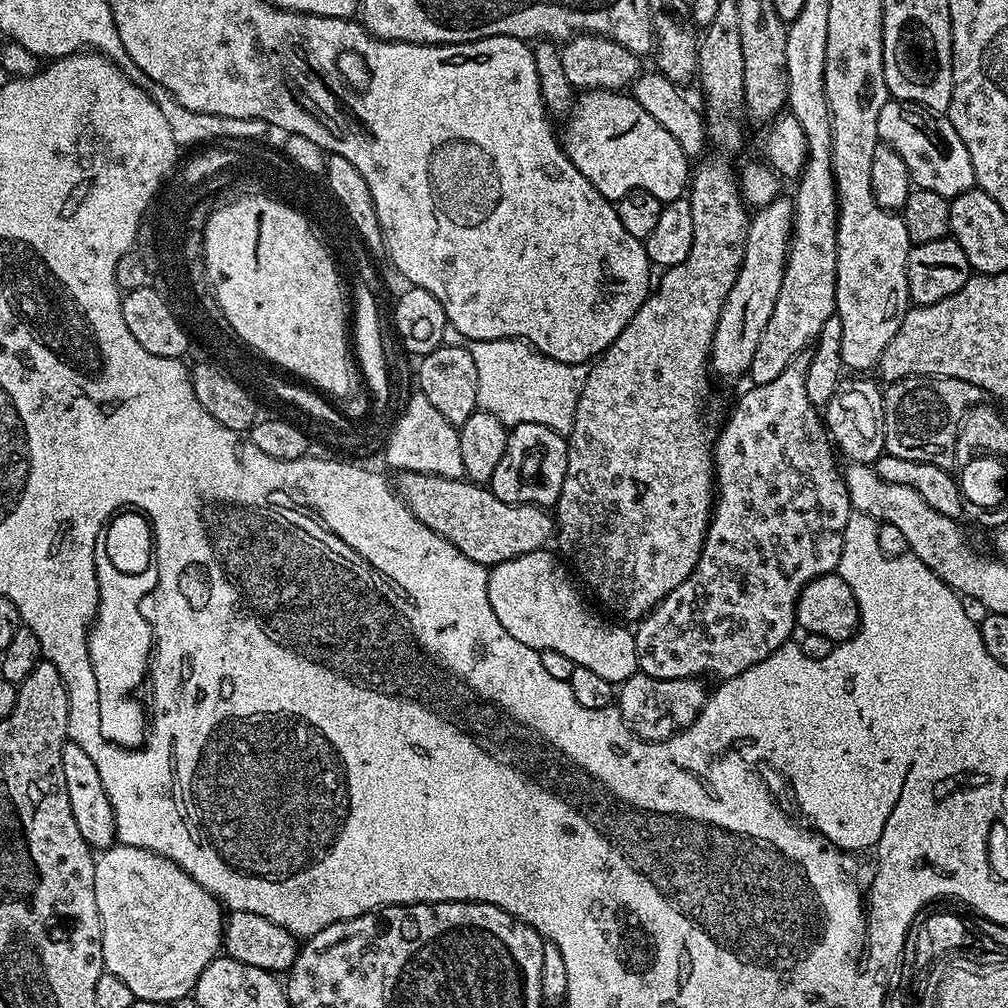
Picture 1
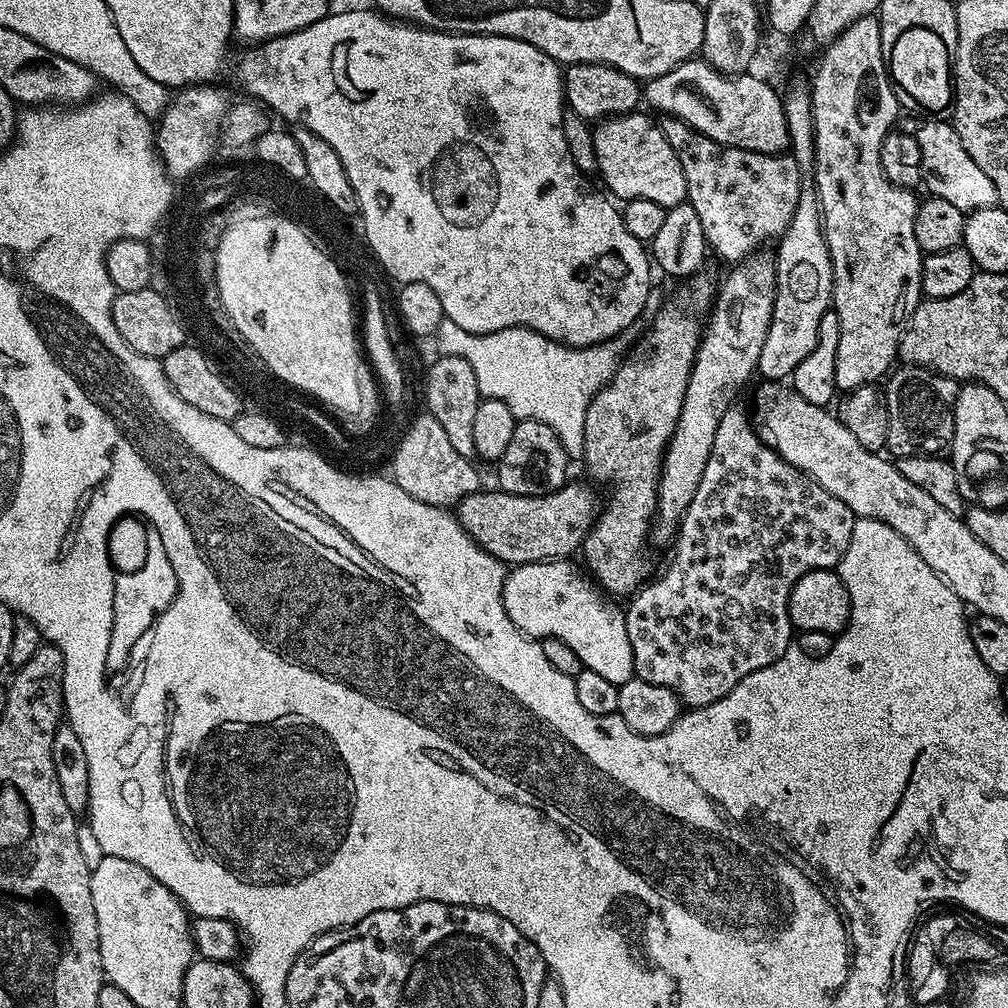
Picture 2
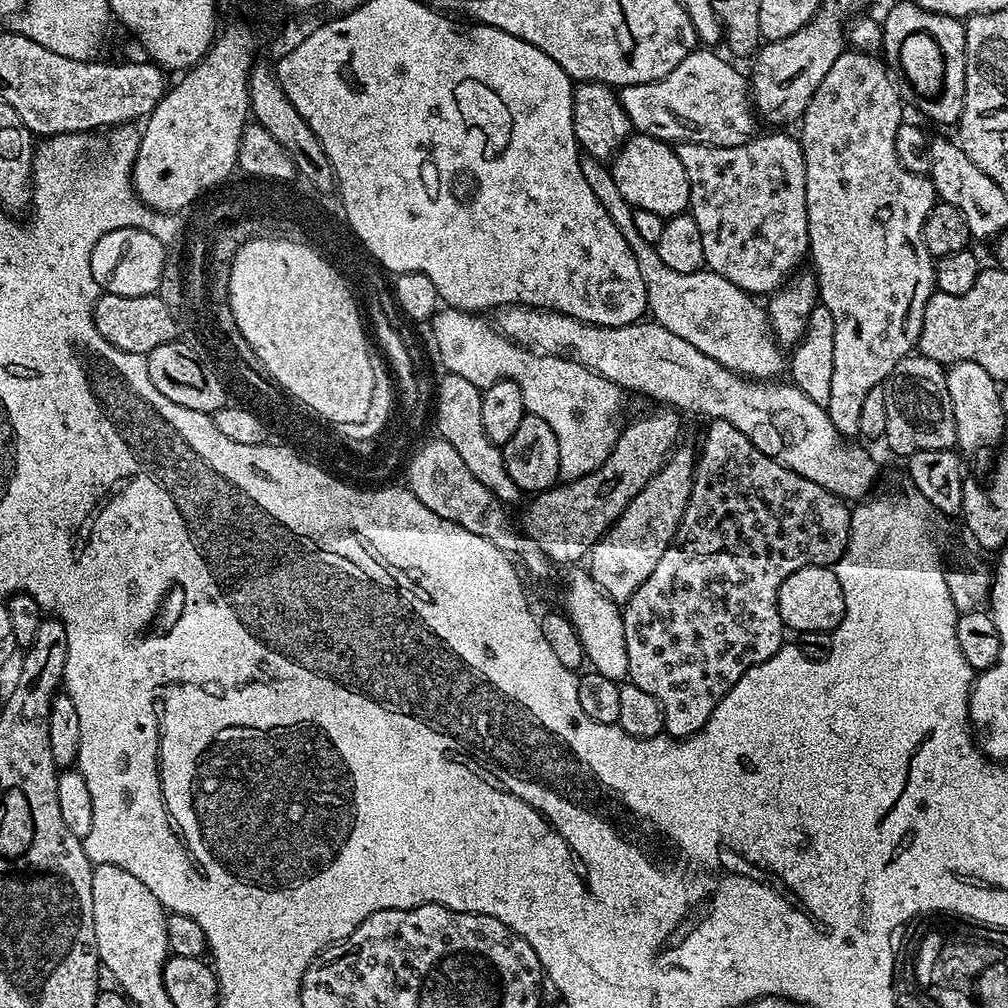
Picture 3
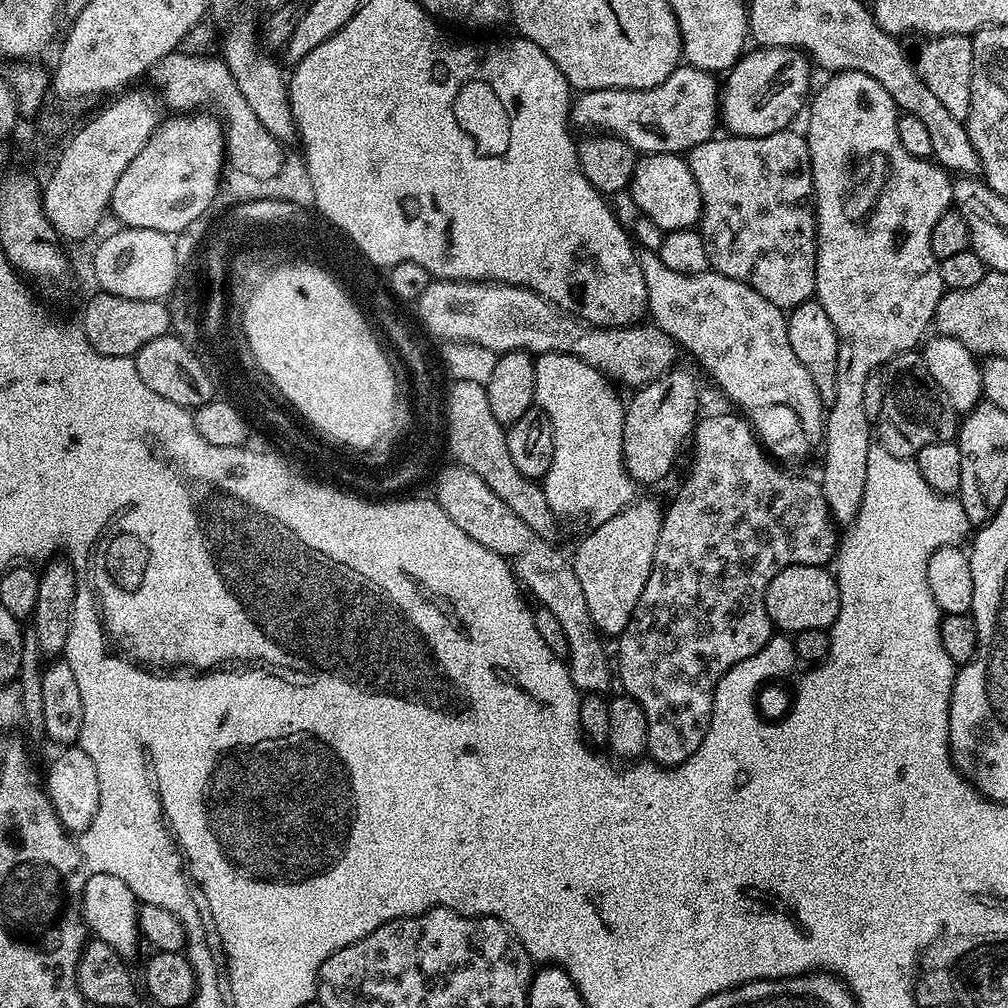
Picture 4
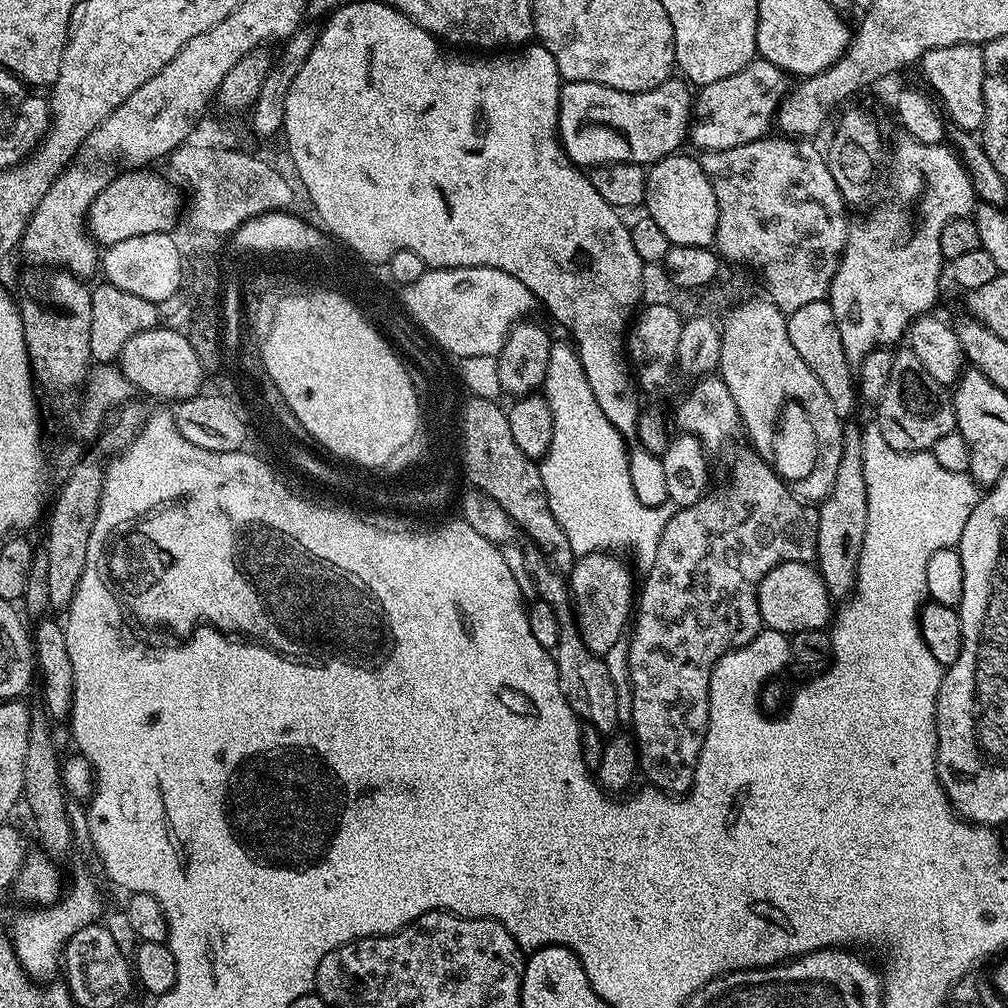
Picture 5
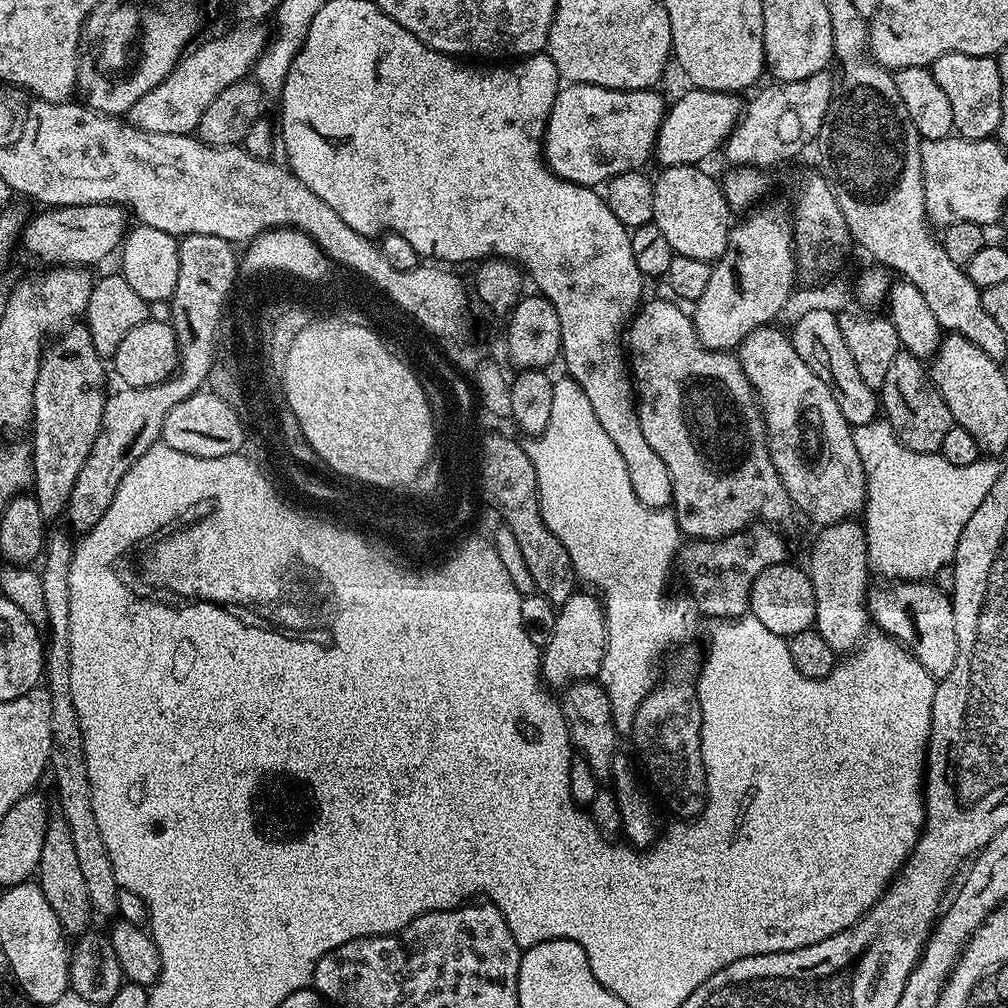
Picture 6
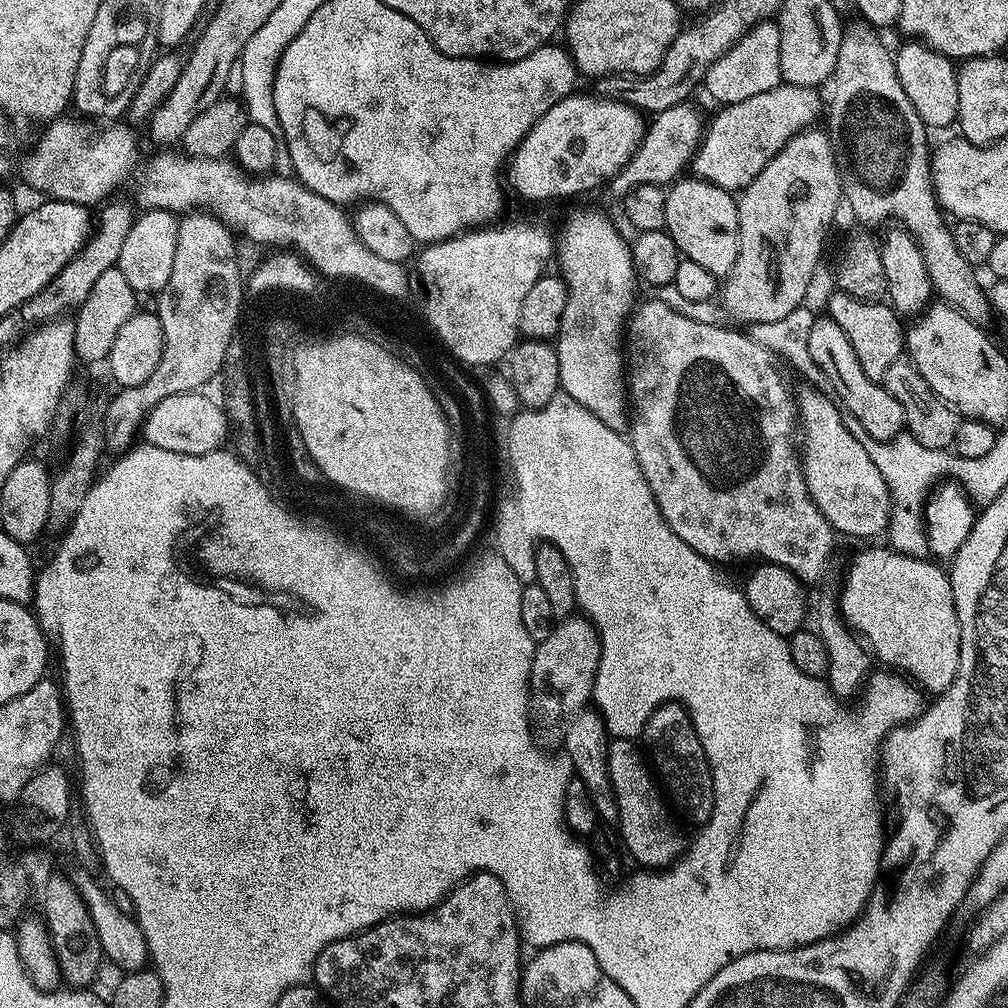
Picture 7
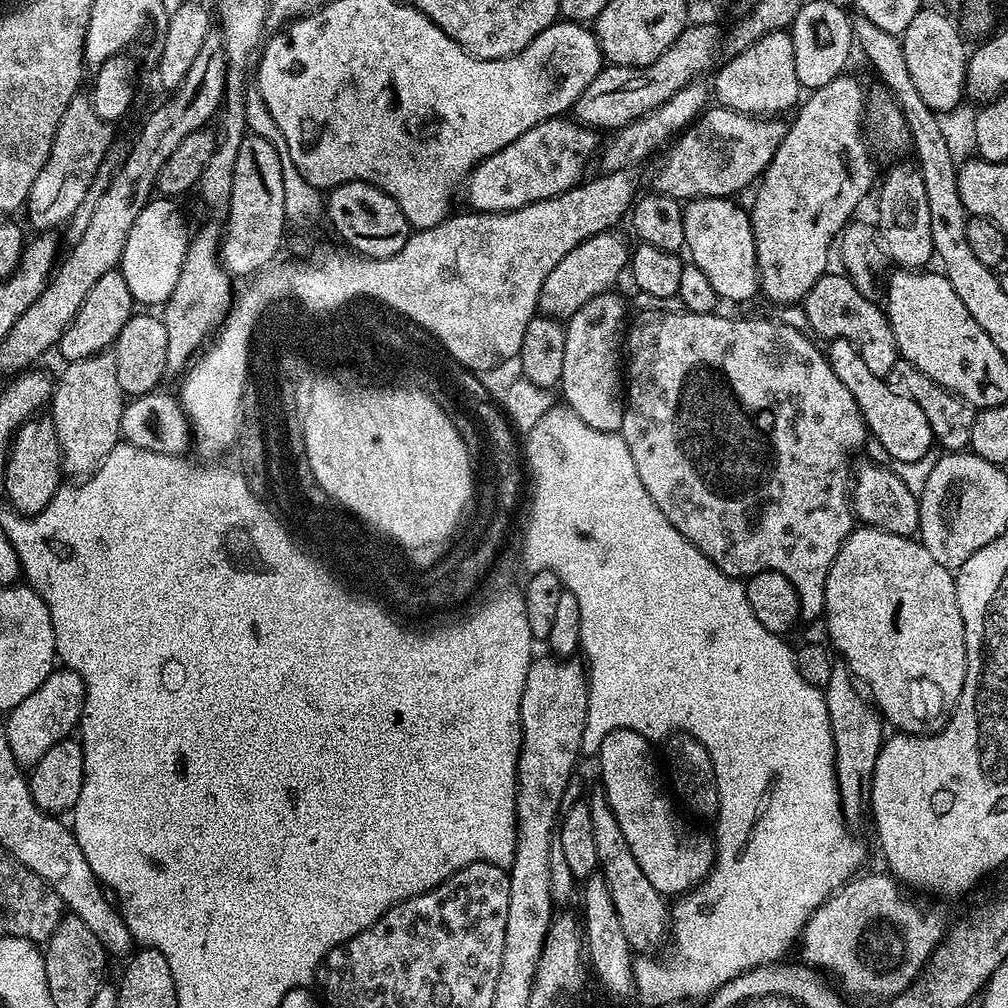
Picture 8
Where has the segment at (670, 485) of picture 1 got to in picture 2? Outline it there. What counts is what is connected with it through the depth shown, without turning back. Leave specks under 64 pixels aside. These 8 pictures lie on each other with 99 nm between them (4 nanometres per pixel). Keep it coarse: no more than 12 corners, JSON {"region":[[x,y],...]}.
{"region":[[697,274],[586,412],[582,463],[612,487],[582,545],[597,585],[653,575],[664,452],[717,285]]}

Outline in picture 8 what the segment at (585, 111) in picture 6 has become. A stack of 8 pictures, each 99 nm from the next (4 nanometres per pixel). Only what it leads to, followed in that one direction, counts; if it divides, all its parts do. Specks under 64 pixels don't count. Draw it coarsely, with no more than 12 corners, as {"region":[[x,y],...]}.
{"region":[[542,120],[468,175],[469,209],[509,212],[585,179],[597,133]]}

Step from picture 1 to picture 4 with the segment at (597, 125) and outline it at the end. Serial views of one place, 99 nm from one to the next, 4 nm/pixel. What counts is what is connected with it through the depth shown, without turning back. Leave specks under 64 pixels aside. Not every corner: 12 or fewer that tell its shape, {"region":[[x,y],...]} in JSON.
{"region":[[641,155],[635,211],[665,233],[696,228],[704,210],[683,155]]}

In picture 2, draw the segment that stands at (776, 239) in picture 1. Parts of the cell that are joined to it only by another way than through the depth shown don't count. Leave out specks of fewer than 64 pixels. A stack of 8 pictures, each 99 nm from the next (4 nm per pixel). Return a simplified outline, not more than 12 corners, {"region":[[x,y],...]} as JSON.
{"region":[[776,258],[727,269],[660,469],[671,541],[770,330]]}

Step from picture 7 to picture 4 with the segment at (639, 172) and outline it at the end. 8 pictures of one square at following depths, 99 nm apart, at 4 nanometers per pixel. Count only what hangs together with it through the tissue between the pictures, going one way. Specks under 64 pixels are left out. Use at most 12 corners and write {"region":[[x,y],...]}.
{"region":[[799,48],[745,51],[722,80],[734,136],[785,131],[813,65]]}

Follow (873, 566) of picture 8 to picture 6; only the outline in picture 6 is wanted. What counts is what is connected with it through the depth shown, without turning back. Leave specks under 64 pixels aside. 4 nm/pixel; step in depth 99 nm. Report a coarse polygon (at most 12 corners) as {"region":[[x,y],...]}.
{"region":[[919,580],[868,593],[881,633],[934,677],[958,662],[947,591]]}

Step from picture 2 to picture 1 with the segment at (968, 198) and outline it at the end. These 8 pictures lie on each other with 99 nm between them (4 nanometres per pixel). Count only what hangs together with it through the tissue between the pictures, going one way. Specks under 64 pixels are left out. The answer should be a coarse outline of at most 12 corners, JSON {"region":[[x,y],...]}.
{"region":[[890,98],[880,143],[915,187],[949,198],[976,187],[947,115]]}

